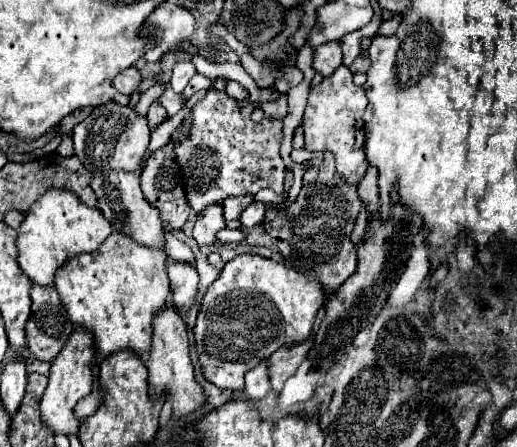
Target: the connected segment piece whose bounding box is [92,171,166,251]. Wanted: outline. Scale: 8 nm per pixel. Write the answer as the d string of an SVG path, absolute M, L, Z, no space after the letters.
M96 173L92 177L92 189L98 195L98 207L102 211L102 215L110 221L110 225L120 231L120 233L128 233L128 237L132 237L134 241L138 241L144 247L156 247L164 251L166 239L164 239L164 225L158 217L158 209L148 205L148 201L142 195L140 189L140 173Z

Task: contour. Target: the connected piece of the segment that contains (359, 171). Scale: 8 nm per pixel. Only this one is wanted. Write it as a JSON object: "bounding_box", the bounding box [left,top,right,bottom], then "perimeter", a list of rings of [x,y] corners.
{"bounding_box":[304,65,368,183],"perimeter":[[[340,65],[332,77],[324,77],[322,83],[310,89],[308,105],[304,111],[304,137],[310,151],[330,151],[336,157],[336,173],[348,183],[360,183],[366,175],[368,161],[364,155],[364,109],[368,101],[362,87],[352,83],[352,71]]]}

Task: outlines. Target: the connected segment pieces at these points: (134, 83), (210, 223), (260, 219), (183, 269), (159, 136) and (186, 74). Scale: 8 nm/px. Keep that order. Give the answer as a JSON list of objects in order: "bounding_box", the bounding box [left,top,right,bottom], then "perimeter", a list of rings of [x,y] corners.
[{"bounding_box":[114,67,142,95],"perimeter":[[[128,67],[120,73],[120,77],[114,79],[114,87],[120,91],[120,93],[126,93],[126,95],[132,95],[138,85],[142,83],[142,73],[136,69],[136,67]]]},{"bounding_box":[194,205,226,247],"perimeter":[[[210,205],[206,207],[194,225],[194,239],[200,247],[212,247],[216,245],[216,233],[222,231],[226,227],[224,219],[222,219],[222,205]]]},{"bounding_box":[240,205,264,227],"perimeter":[[[248,205],[246,211],[242,213],[240,221],[244,227],[256,227],[256,225],[262,225],[264,223],[264,205]]]},{"bounding_box":[168,263,198,315],"perimeter":[[[170,263],[168,265],[172,305],[180,315],[186,315],[198,297],[198,273],[194,265]]]},{"bounding_box":[148,105,191,155],"perimeter":[[[185,105],[176,115],[169,117],[164,123],[151,132],[148,145],[148,155],[163,147],[170,139],[172,133],[181,124],[184,117],[191,111],[191,106]]]},{"bounding_box":[170,61,196,95],"perimeter":[[[192,61],[176,63],[176,65],[174,65],[174,71],[172,71],[172,79],[170,79],[170,87],[174,89],[174,93],[180,95],[194,73],[196,73],[196,69],[194,69]]]}]

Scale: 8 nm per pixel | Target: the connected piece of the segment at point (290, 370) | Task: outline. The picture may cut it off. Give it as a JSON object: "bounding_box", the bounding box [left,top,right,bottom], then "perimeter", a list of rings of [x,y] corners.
{"bounding_box":[268,337,312,393],"perimeter":[[[312,337],[308,341],[296,345],[294,349],[284,347],[284,349],[278,349],[276,353],[272,353],[272,357],[268,357],[268,361],[270,361],[270,367],[268,367],[270,385],[276,393],[280,393],[284,381],[298,371],[300,363],[304,361],[310,347],[312,347]]]}

